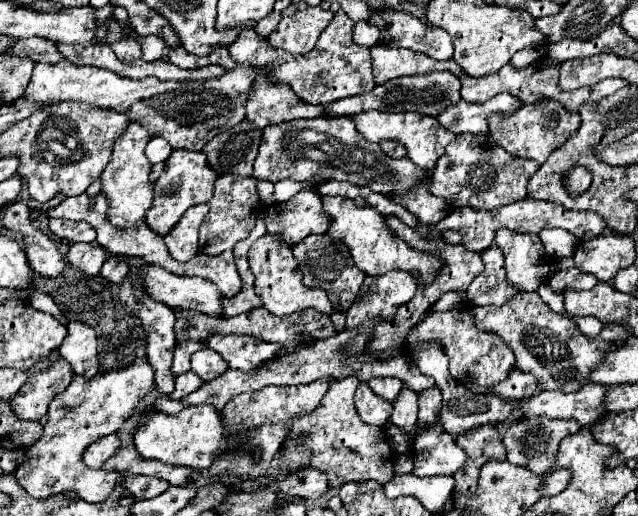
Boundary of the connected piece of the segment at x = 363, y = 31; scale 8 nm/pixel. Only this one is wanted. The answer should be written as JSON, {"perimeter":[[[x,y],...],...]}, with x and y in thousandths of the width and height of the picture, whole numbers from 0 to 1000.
{"perimeter":[[[577,39],[563,41],[553,52],[553,79],[558,87],[586,91],[592,83],[592,56],[586,48],[577,48]]]}

